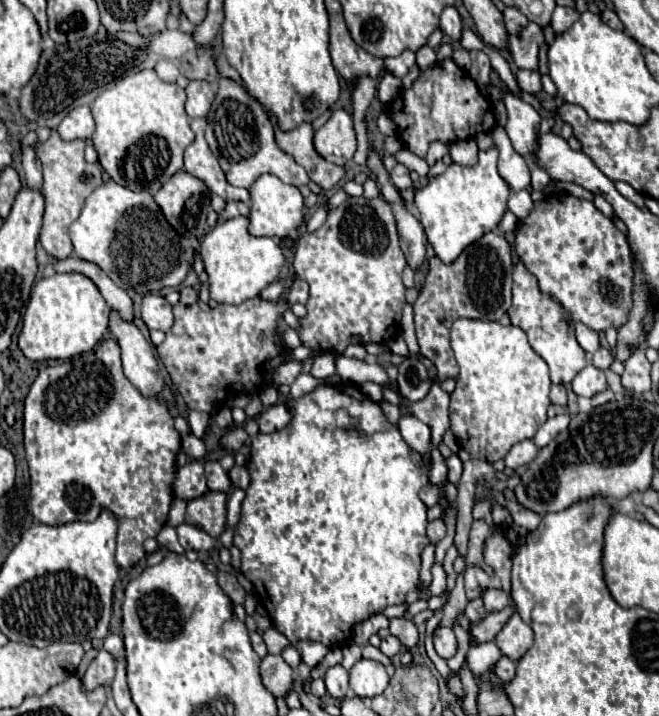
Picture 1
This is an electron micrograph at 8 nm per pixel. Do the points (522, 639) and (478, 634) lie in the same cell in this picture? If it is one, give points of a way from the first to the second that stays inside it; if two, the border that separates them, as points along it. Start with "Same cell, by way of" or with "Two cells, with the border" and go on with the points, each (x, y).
Two cells, with the border (495, 640), (496, 635), (506, 626), (506, 623), (508, 623), (510, 617), (515, 612)

